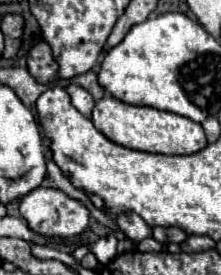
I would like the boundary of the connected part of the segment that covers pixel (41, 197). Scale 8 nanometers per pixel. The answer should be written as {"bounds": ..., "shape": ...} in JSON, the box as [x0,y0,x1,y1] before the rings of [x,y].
{"bounds":[19,187,89,239],"shape":[[[45,187],[33,189],[25,197],[21,197],[19,213],[27,221],[29,229],[33,233],[37,233],[37,235],[43,235],[43,237],[69,239],[69,237],[81,235],[87,229],[87,225],[89,225],[89,211],[79,201],[67,197],[59,189],[45,189]]]}

